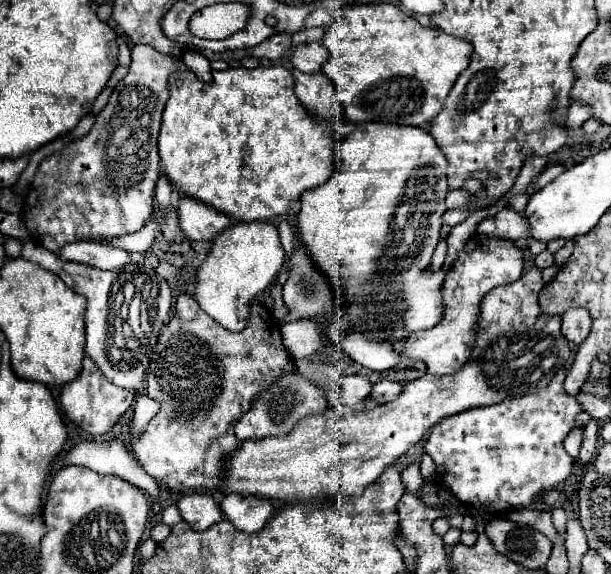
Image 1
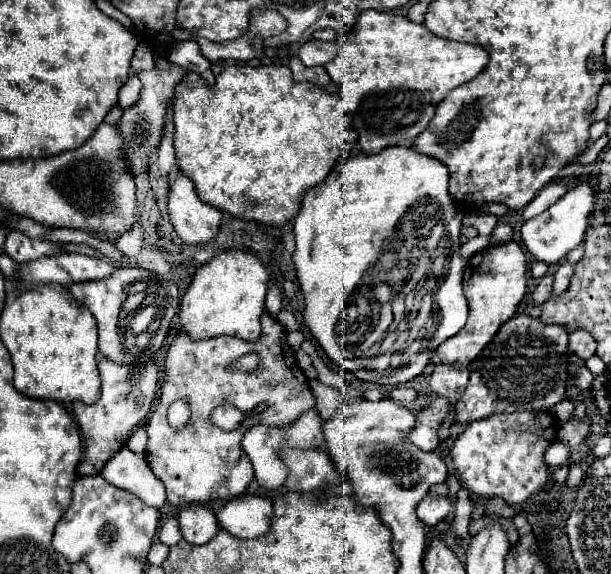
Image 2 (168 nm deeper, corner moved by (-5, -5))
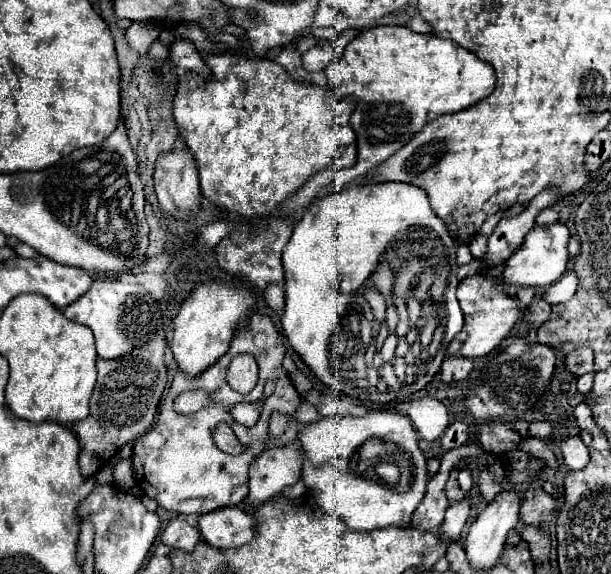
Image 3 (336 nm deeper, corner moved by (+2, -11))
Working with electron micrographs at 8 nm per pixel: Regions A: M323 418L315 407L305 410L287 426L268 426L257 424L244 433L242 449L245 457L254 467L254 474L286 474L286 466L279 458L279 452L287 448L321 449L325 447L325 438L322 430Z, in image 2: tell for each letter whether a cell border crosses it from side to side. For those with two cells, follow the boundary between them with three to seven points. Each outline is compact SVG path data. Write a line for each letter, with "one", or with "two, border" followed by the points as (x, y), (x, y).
A: one

